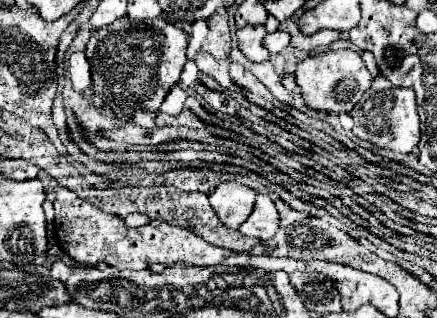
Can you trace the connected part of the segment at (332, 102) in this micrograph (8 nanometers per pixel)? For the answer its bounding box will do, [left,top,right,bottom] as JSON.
[296,49,372,113]

